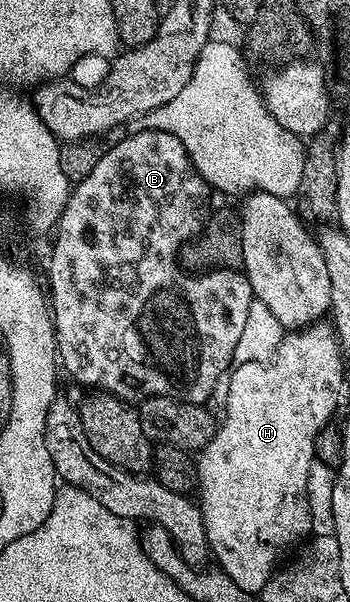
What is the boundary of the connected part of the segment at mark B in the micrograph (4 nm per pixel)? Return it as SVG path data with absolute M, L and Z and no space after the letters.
M143 130L140 133L131 133L123 137L117 145L110 145L106 151L106 155L102 155L102 159L98 159L98 164L95 165L94 171L90 171L90 175L86 175L86 179L75 182L71 186L68 202L66 207L62 211L60 216L60 222L57 223L54 230L54 238L56 242L52 245L52 254L48 257L48 285L46 281L46 289L50 294L50 308L52 310L52 320L56 326L56 351L58 354L59 364L77 381L80 385L89 385L89 390L92 391L103 391L105 393L113 393L115 397L120 397L122 400L129 403L139 403L146 400L148 397L175 397L178 401L189 401L195 405L203 405L211 398L212 393L215 391L215 384L218 383L222 378L229 372L230 366L233 364L232 356L234 355L234 349L238 344L238 339L241 338L242 327L246 324L246 317L250 313L250 305L254 300L252 296L252 288L248 282L247 277L244 276L243 272L234 269L222 269L216 276L204 277L203 280L185 280L184 277L180 277L180 273L176 272L176 269L172 269L172 253L176 253L176 244L182 238L186 230L186 223L184 223L184 213L189 217L190 222L196 223L201 220L200 208L208 201L208 194L210 194L210 188L207 182L204 181L202 175L192 165L191 159L187 155L186 147L182 145L175 138L174 135L168 134L166 131L160 130Z

